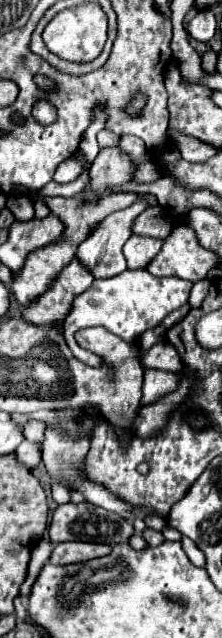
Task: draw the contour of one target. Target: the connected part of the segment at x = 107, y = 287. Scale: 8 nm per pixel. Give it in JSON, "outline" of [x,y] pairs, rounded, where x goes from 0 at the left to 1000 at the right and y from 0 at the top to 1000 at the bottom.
{"outline":[[[577,422],[532,434],[441,437],[414,444],[396,456],[351,462],[351,469],[333,472],[333,481],[315,484],[315,494],[297,497],[297,506],[288,506],[288,531],[351,566],[405,575],[459,575],[459,563],[441,556],[369,547],[342,538],[333,522],[351,516],[450,509],[495,522],[541,525],[577,538],[604,538],[622,525],[640,525],[676,513],[703,513],[766,487],[820,481],[847,472],[856,453],[865,453],[856,440],[829,440],[802,434],[694,434],[658,422],[613,422],[613,425]]]}

